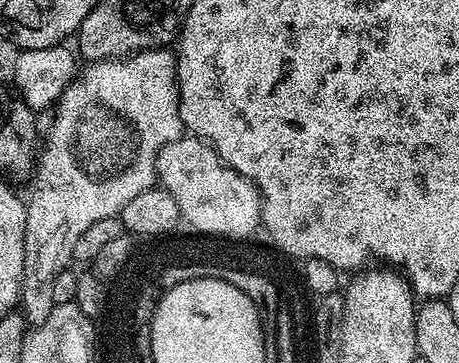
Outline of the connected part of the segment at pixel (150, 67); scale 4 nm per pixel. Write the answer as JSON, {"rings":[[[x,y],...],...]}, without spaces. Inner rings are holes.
{"rings":[[[169,48],[145,49],[143,53],[132,53],[128,57],[115,59],[112,61],[92,61],[81,66],[80,72],[70,82],[56,102],[56,108],[53,110],[53,124],[49,126],[49,132],[44,137],[44,144],[36,158],[36,168],[32,173],[32,182],[34,181],[34,190],[26,201],[26,222],[24,223],[24,271],[22,272],[22,292],[20,294],[20,312],[26,318],[27,326],[33,327],[44,323],[48,315],[52,315],[54,310],[54,300],[52,299],[54,285],[56,284],[56,275],[60,271],[71,268],[74,261],[74,248],[76,239],[92,227],[92,223],[97,223],[99,219],[108,219],[117,217],[122,212],[124,203],[136,199],[140,191],[148,191],[155,188],[158,181],[158,156],[160,151],[168,143],[172,143],[176,138],[183,136],[184,126],[180,119],[178,110],[178,62],[175,54]]]}

